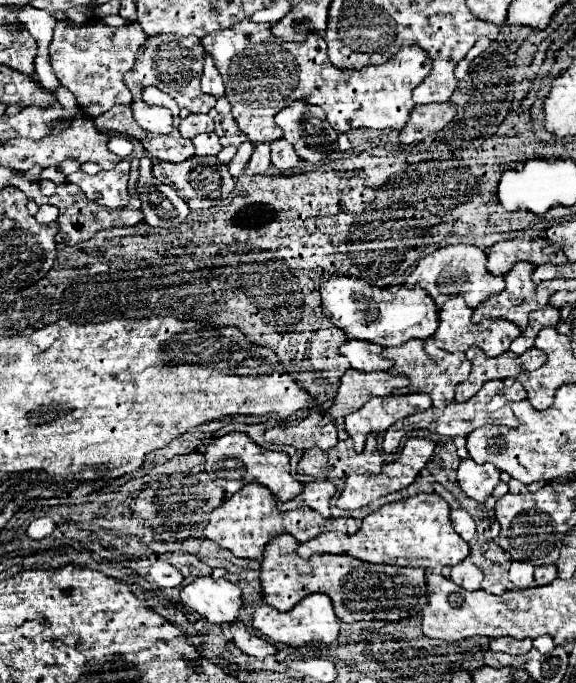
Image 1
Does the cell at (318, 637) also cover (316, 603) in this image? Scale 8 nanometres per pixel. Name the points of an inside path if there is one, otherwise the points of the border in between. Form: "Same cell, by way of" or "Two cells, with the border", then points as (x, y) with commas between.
Same cell, by way of (316, 620)

